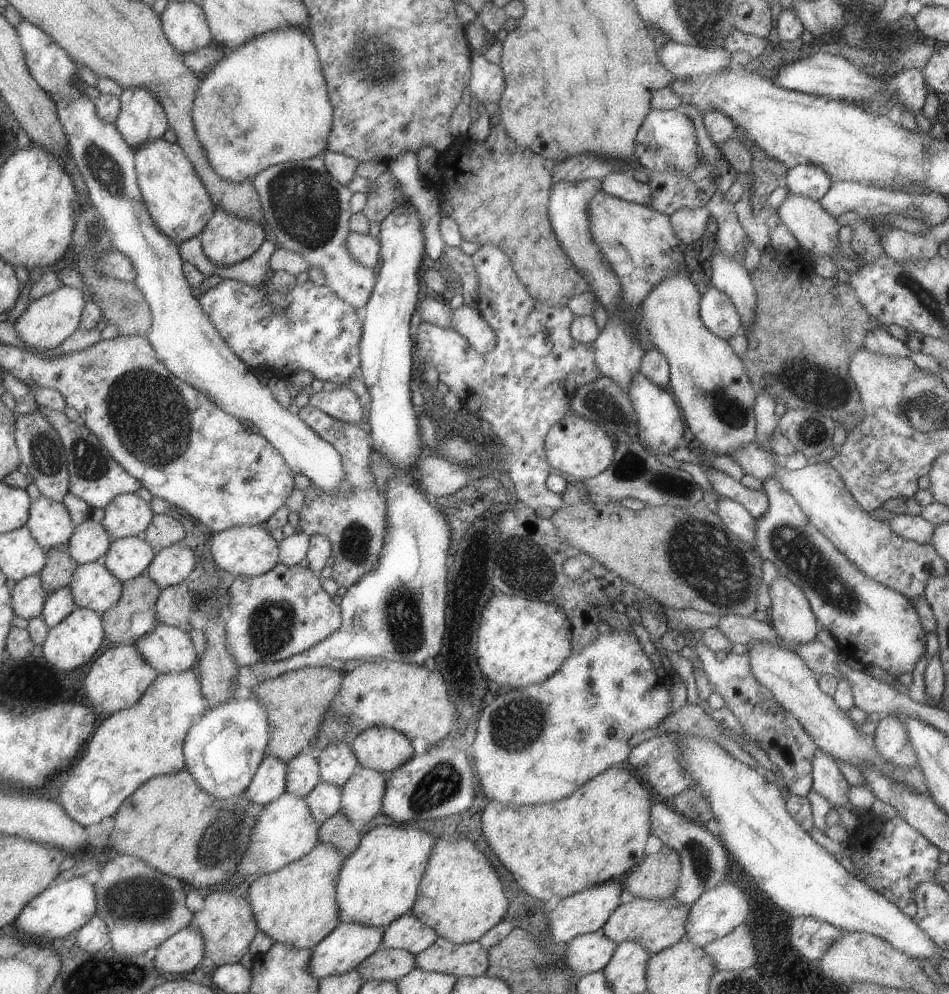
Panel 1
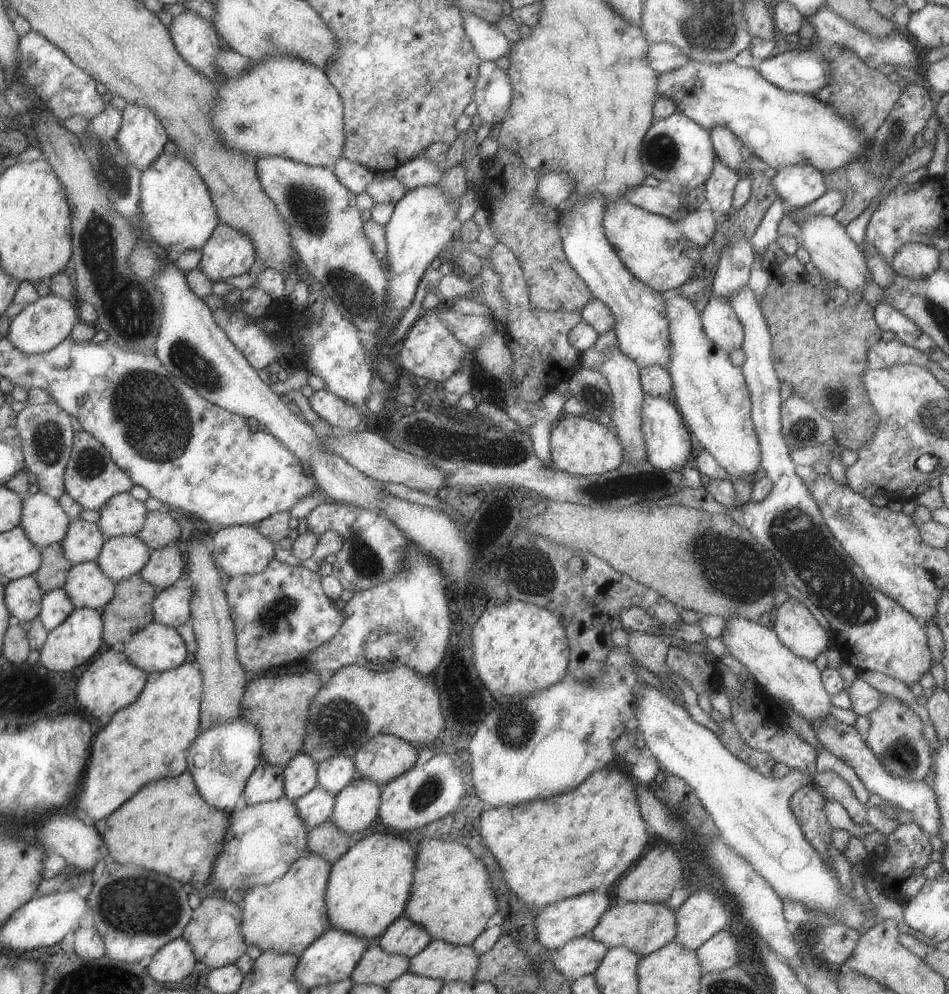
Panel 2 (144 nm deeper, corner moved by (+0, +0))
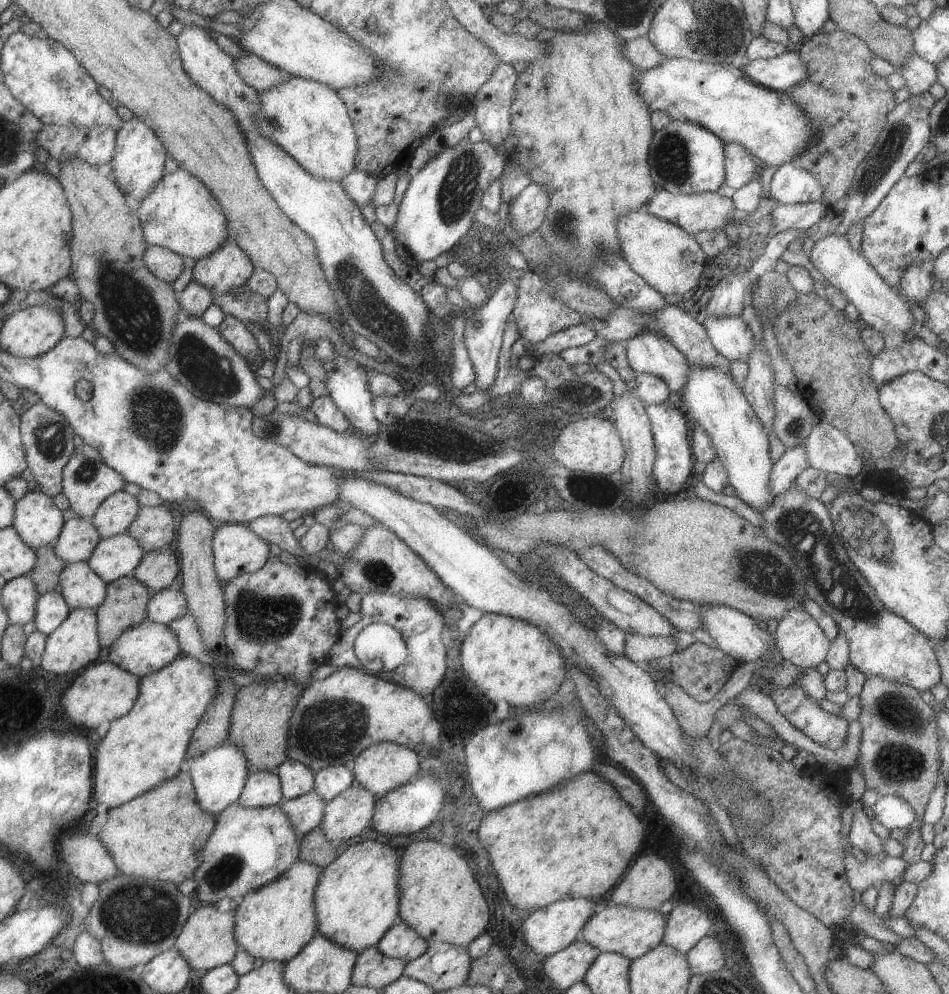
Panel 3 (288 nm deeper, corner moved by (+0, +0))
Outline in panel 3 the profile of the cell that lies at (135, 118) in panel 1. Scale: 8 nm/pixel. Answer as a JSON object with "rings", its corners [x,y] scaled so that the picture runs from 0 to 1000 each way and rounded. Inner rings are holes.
{"rings":[[[138,119],[130,123],[130,127],[123,131],[121,139],[121,155],[117,161],[119,167],[119,181],[128,189],[128,193],[134,197],[138,195],[146,203],[163,189],[165,181],[172,179],[172,163],[174,163],[176,151],[168,137],[146,119]]]}

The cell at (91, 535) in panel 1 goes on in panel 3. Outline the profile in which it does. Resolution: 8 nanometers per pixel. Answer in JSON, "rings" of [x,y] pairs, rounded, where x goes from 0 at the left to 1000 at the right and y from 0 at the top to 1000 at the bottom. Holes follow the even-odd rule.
{"rings":[[[85,521],[71,523],[62,541],[56,545],[58,559],[62,559],[71,569],[92,565],[104,543],[106,539],[96,525],[90,525]]]}

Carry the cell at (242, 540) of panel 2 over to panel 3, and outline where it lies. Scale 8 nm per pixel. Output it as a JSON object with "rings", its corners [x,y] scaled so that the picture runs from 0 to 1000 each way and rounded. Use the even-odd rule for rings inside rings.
{"rings":[[[235,527],[235,529],[227,531],[227,535],[224,535],[224,563],[227,563],[227,573],[229,573],[229,579],[233,581],[233,586],[235,584],[241,586],[256,577],[267,577],[273,571],[277,571],[283,561],[286,561],[283,547],[279,543],[275,543],[262,529]]]}

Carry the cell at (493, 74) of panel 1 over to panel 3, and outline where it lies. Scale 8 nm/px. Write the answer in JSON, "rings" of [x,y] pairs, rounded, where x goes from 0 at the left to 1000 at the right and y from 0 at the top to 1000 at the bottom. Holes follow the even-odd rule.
{"rings":[[[526,62],[496,103],[503,129],[509,133],[513,145],[530,145],[538,131],[538,105],[545,76],[538,64]]]}

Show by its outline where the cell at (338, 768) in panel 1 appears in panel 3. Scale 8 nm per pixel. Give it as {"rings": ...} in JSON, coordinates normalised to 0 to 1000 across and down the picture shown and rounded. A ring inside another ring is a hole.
{"rings":[[[347,771],[332,779],[332,797],[336,797],[342,807],[357,801],[370,789],[374,789],[374,781],[366,771]]]}

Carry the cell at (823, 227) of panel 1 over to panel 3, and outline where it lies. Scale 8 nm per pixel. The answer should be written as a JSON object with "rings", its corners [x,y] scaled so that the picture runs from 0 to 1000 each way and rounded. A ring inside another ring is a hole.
{"rings":[[[874,235],[861,241],[852,262],[859,268],[859,272],[869,280],[871,286],[888,294],[899,312],[899,318],[909,322],[916,328],[916,332],[922,332],[933,340],[933,350],[945,350],[956,340],[962,340],[954,336],[964,324],[956,312],[954,302],[922,274],[922,270],[914,264],[914,260],[905,252],[897,252],[893,237]]]}

